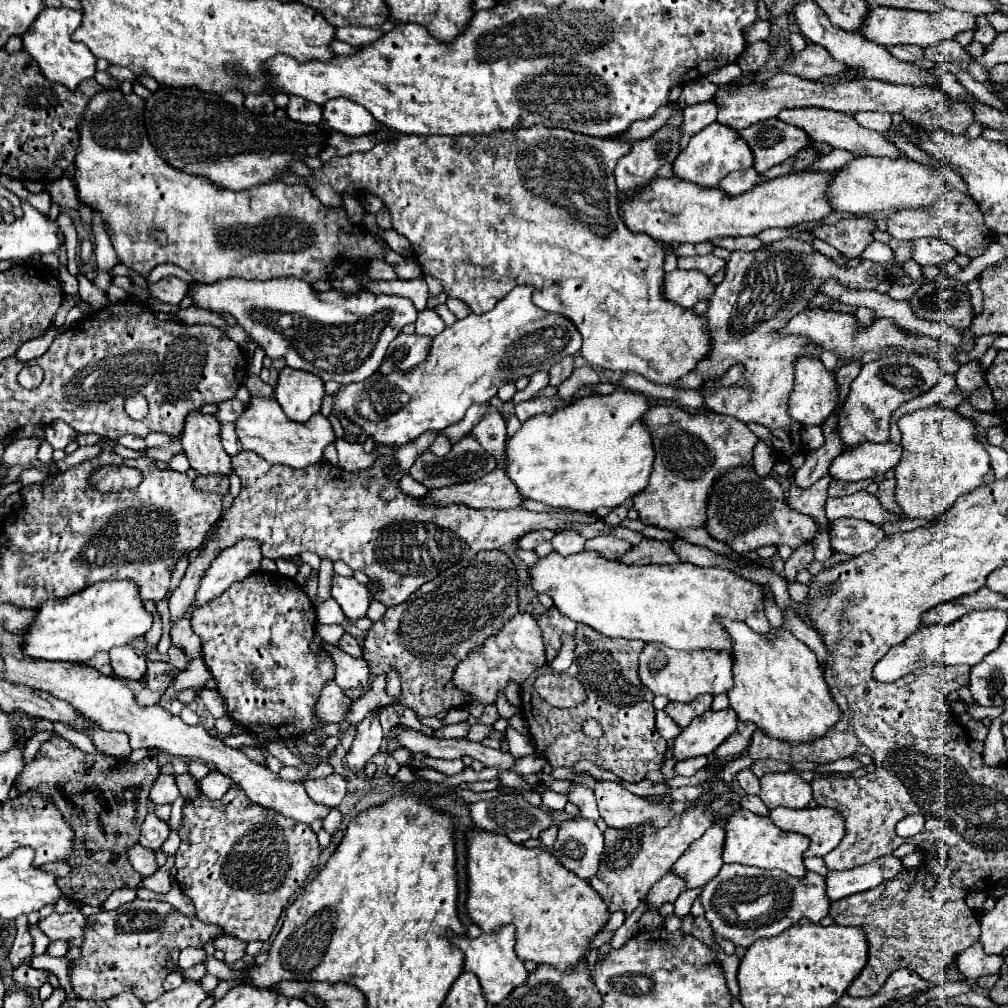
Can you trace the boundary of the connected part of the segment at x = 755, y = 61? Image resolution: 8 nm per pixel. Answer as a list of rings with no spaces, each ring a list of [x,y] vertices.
[[[758,41],[746,47],[746,51],[742,51],[742,55],[738,57],[738,65],[742,67],[742,71],[754,71],[760,69],[768,57],[772,55],[772,45],[768,41]]]

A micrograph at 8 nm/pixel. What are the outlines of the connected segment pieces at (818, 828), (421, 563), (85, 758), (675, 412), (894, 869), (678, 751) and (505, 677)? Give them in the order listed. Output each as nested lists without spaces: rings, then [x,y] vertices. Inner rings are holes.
[[[778,807],[770,813],[770,819],[786,831],[802,833],[810,837],[810,849],[806,857],[824,857],[834,851],[846,835],[846,821],[836,809],[814,807],[814,809],[788,809]]]
[[[374,443],[374,449],[378,451],[378,459],[368,467],[360,471],[344,471],[340,467],[330,465],[328,461],[316,463],[314,467],[306,467],[302,471],[286,467],[286,465],[270,465],[260,455],[254,455],[254,451],[242,451],[232,457],[232,467],[236,475],[242,481],[242,491],[232,503],[228,511],[222,513],[222,519],[216,529],[216,537],[208,543],[206,551],[190,563],[182,583],[172,593],[168,605],[170,605],[170,623],[178,621],[188,607],[192,605],[192,599],[200,587],[200,579],[204,577],[204,571],[210,567],[218,551],[232,547],[240,539],[258,539],[262,543],[262,555],[276,561],[276,559],[288,559],[298,557],[304,551],[316,553],[320,559],[344,561],[352,571],[366,573],[376,585],[374,599],[384,603],[386,607],[394,607],[402,601],[406,601],[418,587],[422,587],[426,581],[434,579],[438,573],[448,569],[450,565],[474,557],[482,549],[500,549],[502,545],[516,543],[526,533],[538,531],[538,529],[552,529],[560,531],[562,523],[578,521],[578,523],[592,523],[596,519],[586,517],[584,513],[532,513],[526,509],[470,509],[462,503],[452,505],[426,505],[420,503],[418,497],[410,497],[400,489],[400,479],[390,479],[386,473],[386,467],[396,467],[394,461],[396,447],[388,447],[382,443]]]
[[[60,735],[42,743],[36,757],[24,765],[14,783],[16,789],[48,795],[62,815],[66,815],[70,827],[74,827],[76,851],[68,863],[74,865],[76,873],[58,881],[70,901],[82,905],[102,905],[106,897],[120,887],[140,887],[142,877],[130,867],[126,851],[138,843],[140,825],[148,813],[148,795],[158,775],[160,765],[156,757],[130,763],[128,759],[114,759],[102,753],[82,753]],[[102,811],[110,811],[110,833],[106,833],[100,825],[98,813]]]
[[[676,405],[652,407],[644,421],[652,431],[656,461],[650,487],[634,497],[634,509],[640,513],[640,521],[672,533],[690,527],[706,527],[706,505],[712,487],[728,469],[754,465],[752,449],[758,437],[746,423],[734,417],[712,411],[684,413]]]
[[[888,855],[882,859],[876,859],[874,863],[854,867],[848,871],[830,871],[826,877],[828,897],[832,901],[838,901],[862,891],[870,891],[886,881],[892,881],[904,869],[906,867],[898,857]]]
[[[732,707],[722,711],[706,711],[696,717],[678,739],[674,739],[674,757],[678,761],[698,757],[698,755],[712,755],[714,749],[724,743],[732,733],[738,729],[738,715]]]
[[[516,613],[514,619],[504,623],[498,635],[490,635],[482,647],[474,647],[454,669],[452,685],[460,689],[468,701],[482,705],[494,705],[498,693],[504,693],[510,681],[524,683],[538,667],[546,663],[546,647],[542,641],[542,631],[536,625],[532,613]]]

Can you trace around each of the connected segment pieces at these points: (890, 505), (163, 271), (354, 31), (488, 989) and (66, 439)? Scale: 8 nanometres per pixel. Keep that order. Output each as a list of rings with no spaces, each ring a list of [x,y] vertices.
[[[884,479],[884,481],[880,481],[876,499],[880,501],[880,505],[882,505],[890,515],[900,517],[902,511],[900,511],[900,507],[894,503],[894,487],[896,487],[896,481],[894,481],[894,479]]]
[[[170,263],[156,265],[156,267],[150,271],[148,281],[150,281],[150,283],[154,283],[154,281],[160,281],[162,277],[168,277],[168,275],[176,275],[176,277],[180,277],[180,279],[182,279],[182,281],[186,281],[186,283],[190,283],[190,281],[192,281],[192,277],[190,277],[184,269],[180,269],[180,267],[176,267],[176,265],[170,265]]]
[[[338,27],[336,29],[336,39],[356,47],[366,47],[378,41],[380,37],[384,37],[384,31],[380,27]]]
[[[506,925],[502,927],[496,935],[488,935],[482,933],[476,939],[470,937],[454,937],[450,935],[450,941],[464,953],[464,971],[470,971],[478,977],[480,985],[482,985],[482,993],[486,997],[488,1003],[498,1005],[500,1001],[504,1001],[516,987],[524,985],[528,981],[528,971],[524,967],[524,961],[518,959],[516,951],[514,951],[514,927]]]
[[[54,421],[54,423],[46,425],[44,433],[46,433],[46,441],[52,447],[66,447],[72,439],[76,439],[76,433],[72,431],[72,427],[66,425],[64,421]]]

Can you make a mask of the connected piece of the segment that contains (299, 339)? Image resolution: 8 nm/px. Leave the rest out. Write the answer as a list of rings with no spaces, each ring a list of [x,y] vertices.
[[[294,277],[270,281],[192,281],[188,285],[188,297],[194,307],[208,309],[218,315],[230,313],[270,359],[284,357],[292,369],[302,369],[318,375],[322,381],[336,381],[342,385],[364,381],[368,375],[376,373],[390,341],[404,325],[414,323],[418,317],[414,303],[406,297],[374,295],[368,291],[344,295],[336,289],[328,293],[314,293],[312,285]]]

